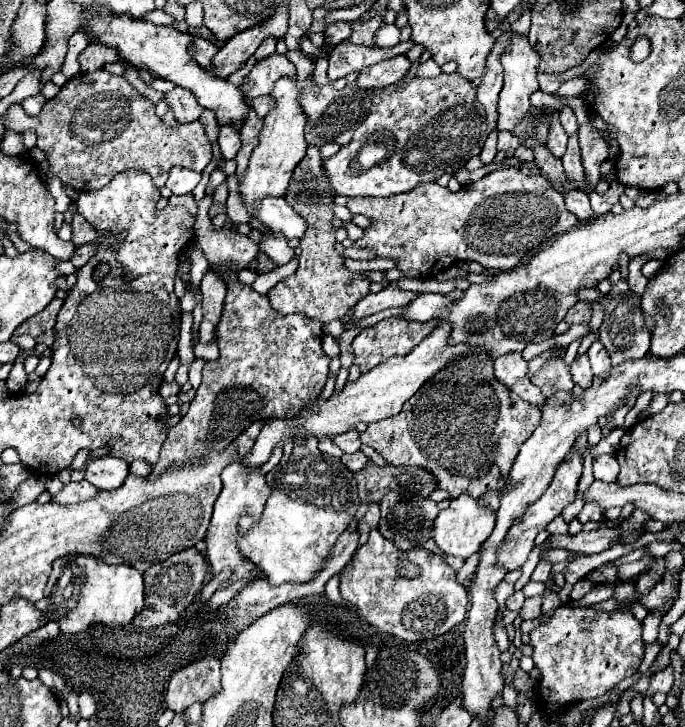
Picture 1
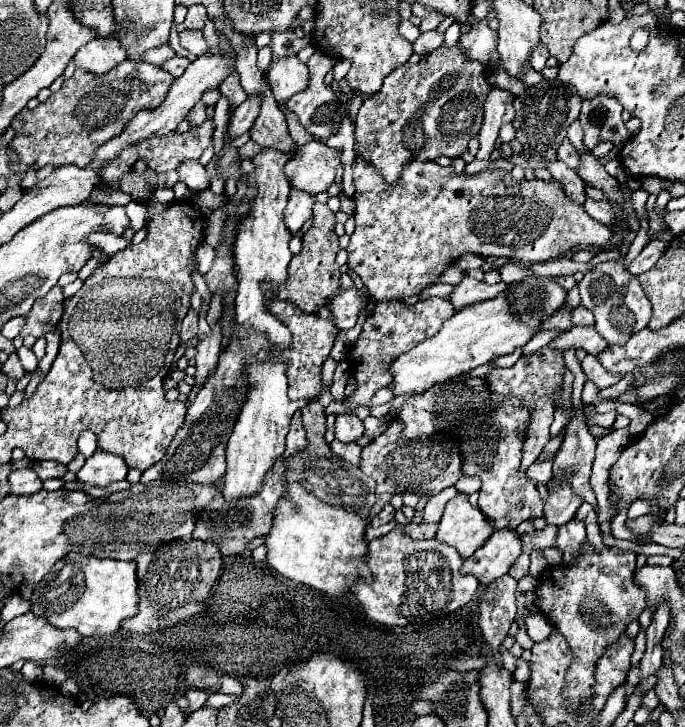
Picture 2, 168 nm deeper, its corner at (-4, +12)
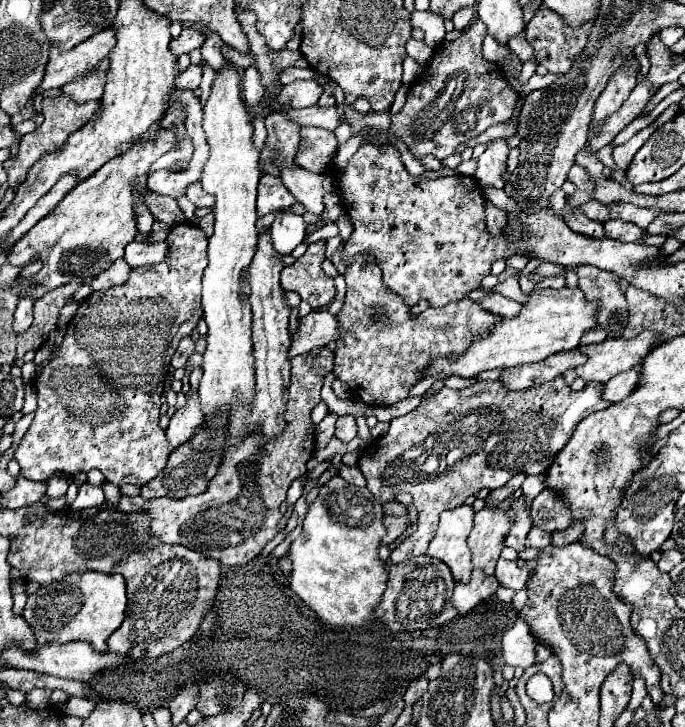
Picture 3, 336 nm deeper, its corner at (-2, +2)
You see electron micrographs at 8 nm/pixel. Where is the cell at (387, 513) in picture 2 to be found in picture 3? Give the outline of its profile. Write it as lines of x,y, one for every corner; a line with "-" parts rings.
385,516
385,518
383,518
383,524
385,524
385,528
387,528
387,534
385,534
385,538
383,538
381,542
383,542
383,544
391,544
391,542
395,542
395,538
397,538
411,522
407,522
405,518

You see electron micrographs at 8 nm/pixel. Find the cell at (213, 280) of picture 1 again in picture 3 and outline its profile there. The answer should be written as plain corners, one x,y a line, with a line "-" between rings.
187,392
187,402
183,408
179,408
173,416
171,416
171,424
167,428
167,438
171,448
177,448
179,444
187,442
195,428
201,424
201,420
205,420
205,416
201,414
201,400
197,392

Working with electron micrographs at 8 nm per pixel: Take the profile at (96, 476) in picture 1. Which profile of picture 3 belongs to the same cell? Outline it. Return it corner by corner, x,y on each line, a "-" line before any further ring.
85,482
83,486
79,486
79,496
75,498
75,502
71,504
73,510
83,510
83,508
91,508
91,506
99,506
105,502
105,492
103,486
95,486
91,482

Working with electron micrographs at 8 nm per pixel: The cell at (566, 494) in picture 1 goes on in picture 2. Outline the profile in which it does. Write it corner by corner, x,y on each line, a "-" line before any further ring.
503,528
491,534
491,538
485,542
483,548
475,552
475,556
467,558
463,562
461,572
473,574
479,584
491,584
493,580
507,574
509,566
517,560
521,554
521,536
515,534
515,530

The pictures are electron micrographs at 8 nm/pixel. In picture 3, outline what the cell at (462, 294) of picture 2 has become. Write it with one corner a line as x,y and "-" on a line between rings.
491,292
489,296
481,298
479,304
481,304
483,310
493,312
493,314
499,314
499,316
515,316
521,310
521,304
519,302
509,300
505,296
501,296
499,292

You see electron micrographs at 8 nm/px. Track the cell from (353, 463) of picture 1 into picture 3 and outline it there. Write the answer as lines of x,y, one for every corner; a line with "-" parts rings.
341,464
339,474
341,474
341,478
345,478
345,482
349,482
349,484
355,484
355,486
361,486
361,488
365,486
365,478
363,478
363,474
361,474
361,470
359,470
357,466

